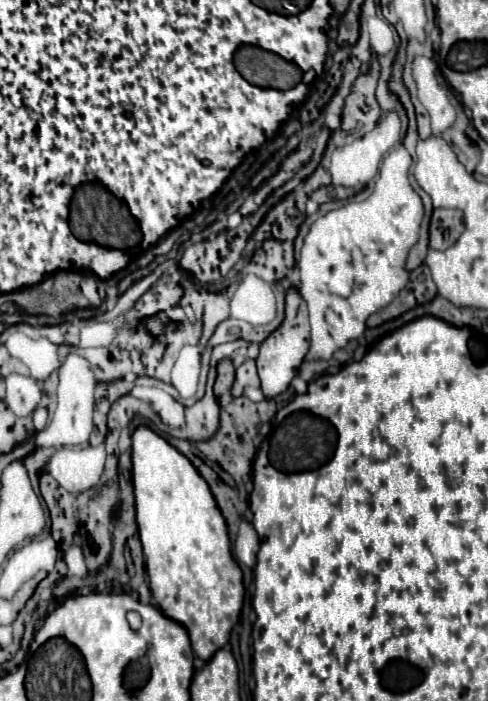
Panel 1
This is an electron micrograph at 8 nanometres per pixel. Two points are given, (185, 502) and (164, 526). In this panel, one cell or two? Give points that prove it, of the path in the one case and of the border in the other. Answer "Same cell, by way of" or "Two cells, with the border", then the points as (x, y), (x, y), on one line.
Same cell, by way of (170, 512)

